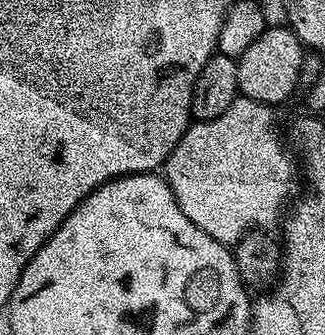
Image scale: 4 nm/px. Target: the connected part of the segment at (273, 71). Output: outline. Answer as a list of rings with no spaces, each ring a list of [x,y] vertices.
[[[287,26],[281,28],[265,27],[264,32],[250,46],[250,50],[243,52],[238,57],[236,69],[238,70],[239,95],[250,98],[260,106],[272,106],[268,104],[280,104],[292,96],[292,91],[299,85],[299,71],[305,54],[305,47],[300,39],[292,33]]]

